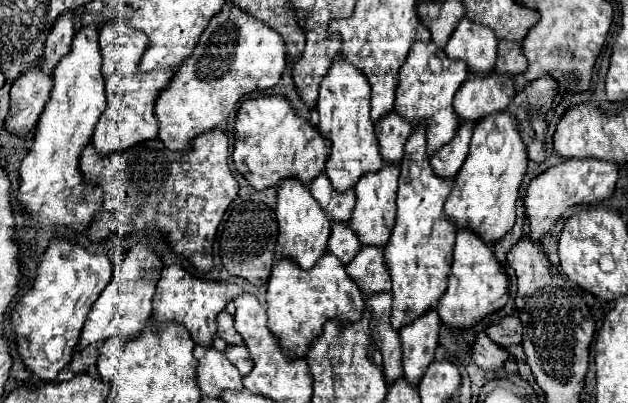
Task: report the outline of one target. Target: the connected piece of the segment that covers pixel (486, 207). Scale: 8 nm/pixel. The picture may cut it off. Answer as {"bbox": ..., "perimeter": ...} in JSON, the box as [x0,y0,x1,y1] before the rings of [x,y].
{"bbox":[445,111,527,243],"perimeter":[[[499,111],[489,117],[483,117],[477,121],[471,137],[471,147],[469,155],[461,167],[461,171],[455,177],[455,187],[453,193],[445,201],[445,213],[451,221],[455,221],[457,227],[469,227],[475,233],[483,237],[485,243],[495,243],[501,239],[515,223],[515,207],[519,199],[519,185],[523,181],[523,175],[527,171],[527,145],[521,139],[519,131],[519,121],[513,117],[509,111]]]}

